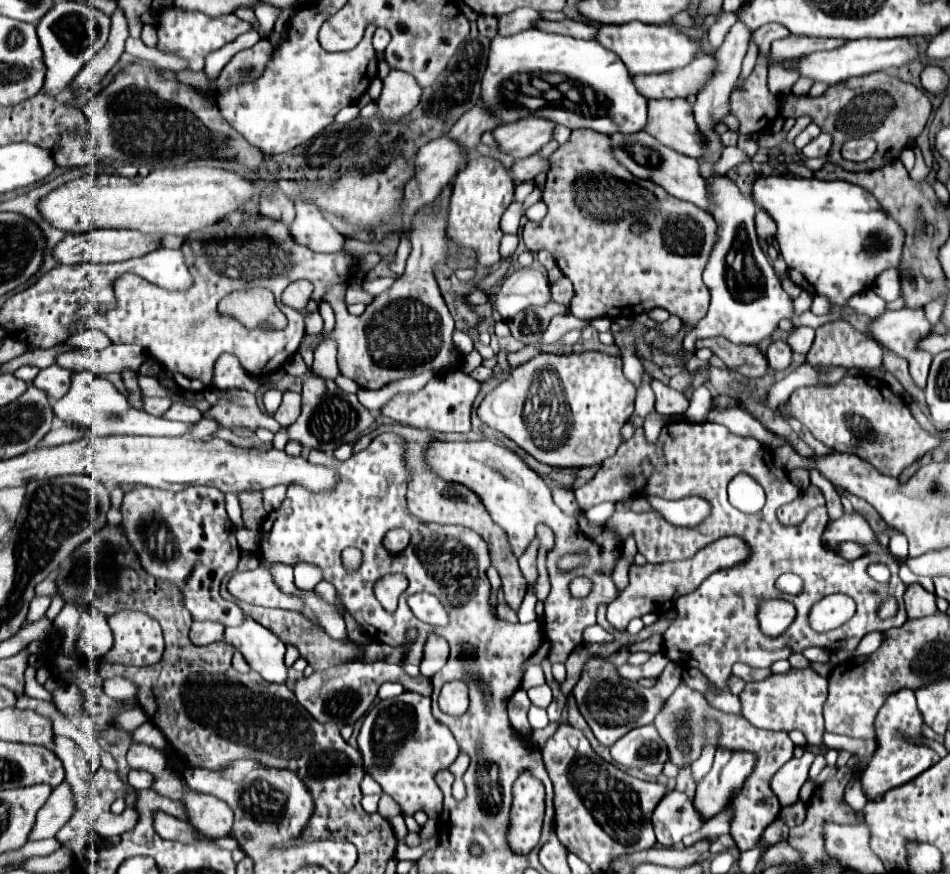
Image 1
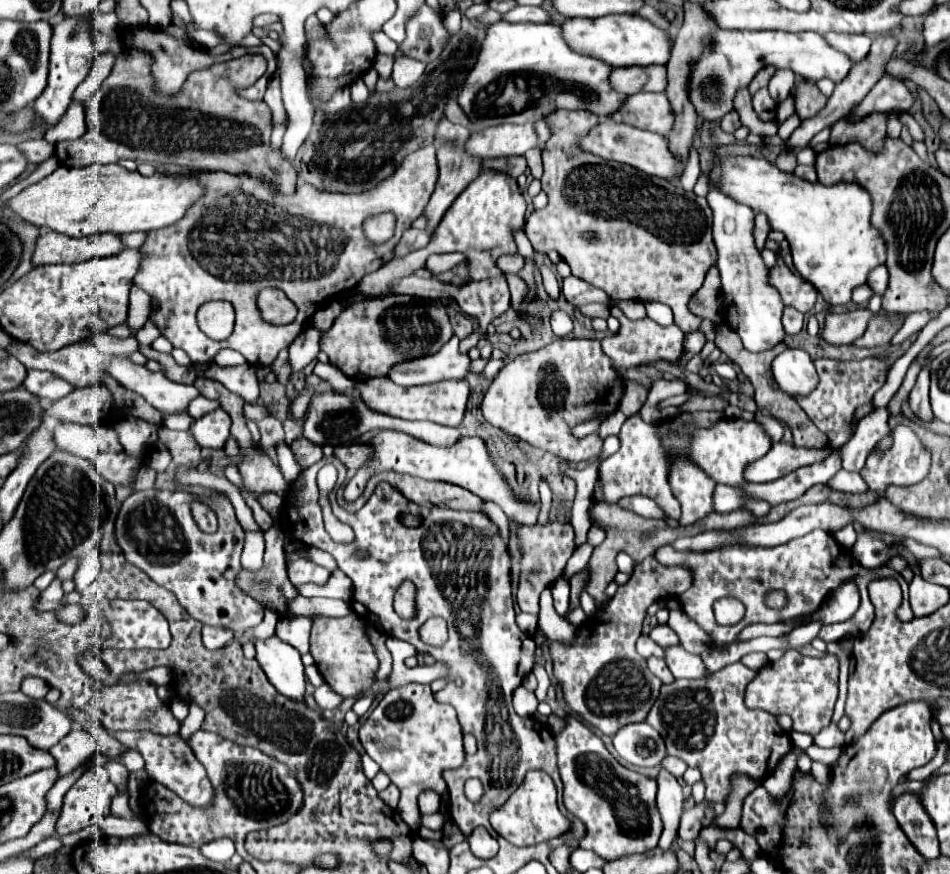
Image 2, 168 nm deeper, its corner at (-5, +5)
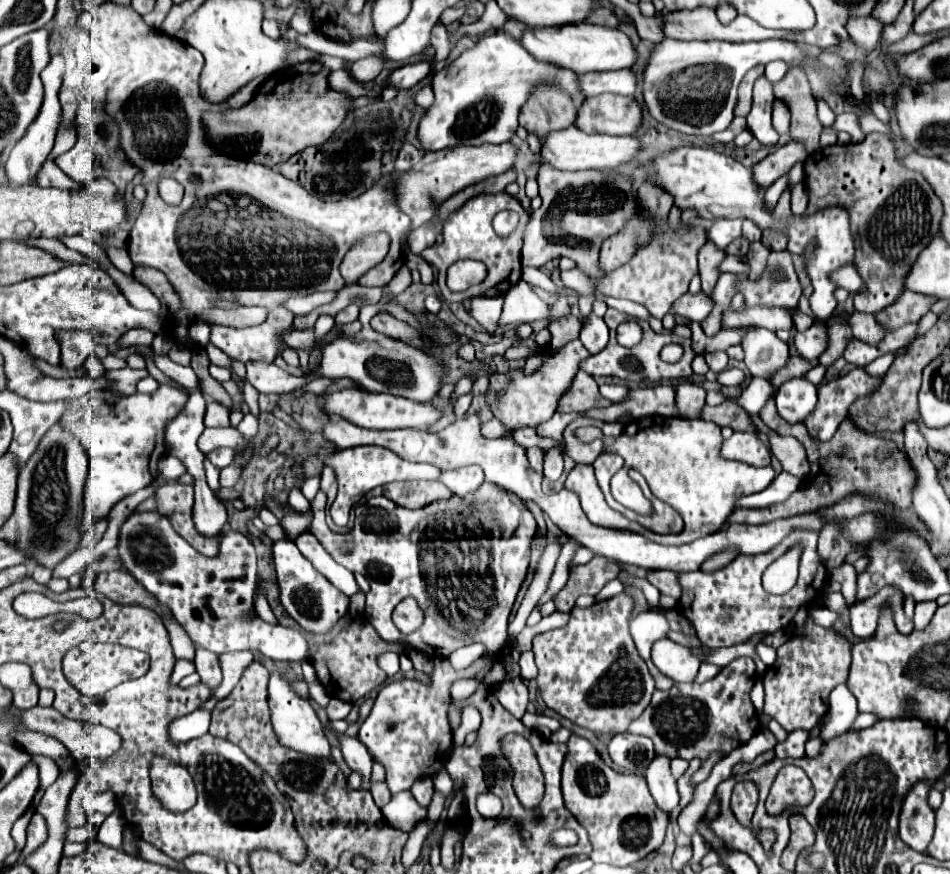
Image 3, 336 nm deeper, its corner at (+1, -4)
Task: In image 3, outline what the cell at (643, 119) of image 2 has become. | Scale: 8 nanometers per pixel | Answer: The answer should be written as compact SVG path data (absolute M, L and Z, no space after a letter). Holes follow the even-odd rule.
M600 94L586 98L578 110L576 124L586 134L612 134L612 136L634 136L636 128L642 126L642 106L628 96Z

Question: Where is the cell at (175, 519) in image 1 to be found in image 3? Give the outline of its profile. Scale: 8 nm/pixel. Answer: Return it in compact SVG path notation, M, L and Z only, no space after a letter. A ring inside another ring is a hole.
M132 512L120 528L116 548L124 568L150 594L168 604L178 624L196 646L214 650L216 654L258 650L266 658L282 662L310 660L302 630L266 624L254 610L254 588L258 586L256 550L244 534L224 530L224 534L220 534L220 552L208 558L176 534L168 518L158 512Z

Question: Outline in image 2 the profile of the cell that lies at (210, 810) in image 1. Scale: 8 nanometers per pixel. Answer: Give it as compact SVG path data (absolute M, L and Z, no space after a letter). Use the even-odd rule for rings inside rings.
M116 731L114 737L122 745L138 749L142 753L146 761L146 773L150 779L162 783L190 805L206 805L212 801L214 789L206 777L206 769L202 769L202 763L194 757L190 745L184 739L180 739L180 735L164 737L164 735L154 735L150 731Z

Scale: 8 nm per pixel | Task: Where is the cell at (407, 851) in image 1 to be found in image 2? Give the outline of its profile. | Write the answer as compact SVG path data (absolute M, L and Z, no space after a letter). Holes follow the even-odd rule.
M434 813L434 815L420 815L420 821L418 821L418 825L420 827L427 827L432 830L440 830L443 828L446 819L440 813Z

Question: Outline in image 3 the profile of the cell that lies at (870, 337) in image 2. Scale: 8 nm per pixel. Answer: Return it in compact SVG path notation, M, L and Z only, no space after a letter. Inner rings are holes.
M908 290L908 294L904 292L892 306L878 312L876 322L880 322L886 332L894 332L904 324L916 324L930 310L930 304L934 304L934 298Z

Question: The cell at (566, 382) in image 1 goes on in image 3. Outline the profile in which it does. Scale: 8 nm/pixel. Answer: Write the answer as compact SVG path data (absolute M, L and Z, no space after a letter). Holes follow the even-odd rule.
M572 340L546 356L540 368L532 374L526 374L524 368L508 370L504 374L494 372L490 376L490 386L486 392L486 404L492 410L492 416L504 424L508 434L514 434L520 428L538 428L540 424L548 422L554 416L560 398L570 390L580 370L580 362L584 362L586 358L590 358L590 352L582 346L580 340Z

